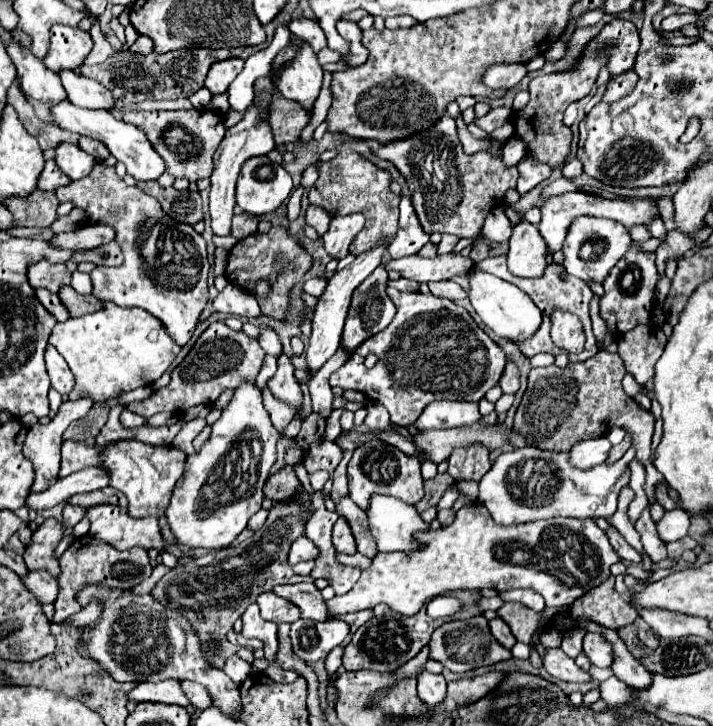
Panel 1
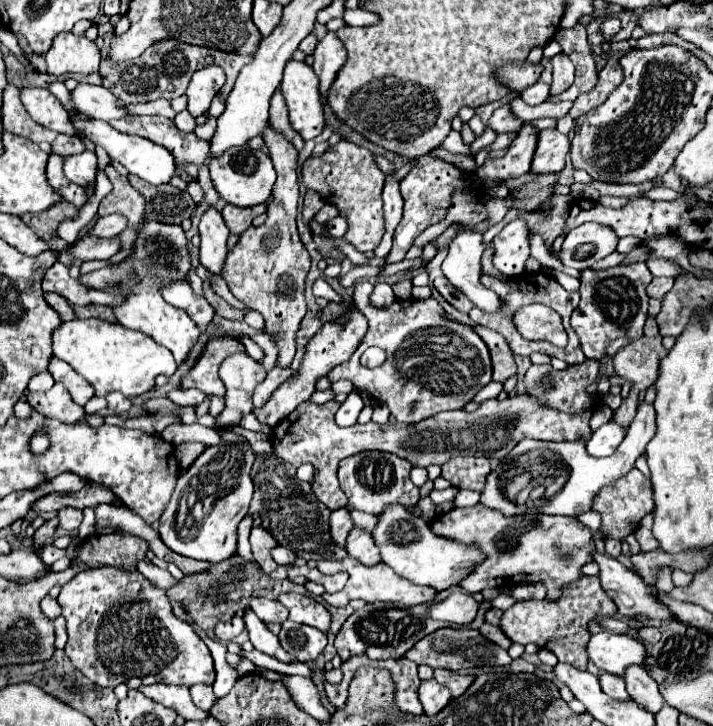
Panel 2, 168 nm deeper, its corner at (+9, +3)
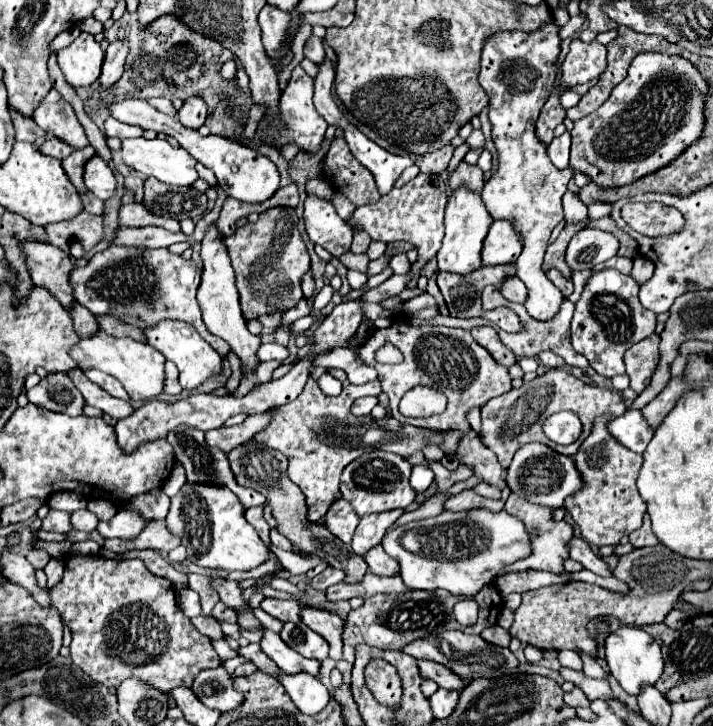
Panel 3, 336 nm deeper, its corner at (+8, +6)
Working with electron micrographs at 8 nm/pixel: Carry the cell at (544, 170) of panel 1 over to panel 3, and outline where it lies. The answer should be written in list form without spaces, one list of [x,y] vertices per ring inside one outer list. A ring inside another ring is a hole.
[[[569,132],[561,134],[559,138],[555,138],[555,140],[547,146],[549,160],[555,164],[555,168],[563,170],[563,168],[569,166],[569,146],[571,146],[571,136],[569,136]]]

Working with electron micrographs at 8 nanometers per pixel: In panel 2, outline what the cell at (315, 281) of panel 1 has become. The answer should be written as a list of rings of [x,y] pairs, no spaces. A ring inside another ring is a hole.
[[[322,278],[314,281],[312,293],[314,293],[316,297],[324,297],[324,299],[330,299],[330,301],[342,301],[342,299],[334,293],[334,289],[332,289],[332,287],[330,287]]]

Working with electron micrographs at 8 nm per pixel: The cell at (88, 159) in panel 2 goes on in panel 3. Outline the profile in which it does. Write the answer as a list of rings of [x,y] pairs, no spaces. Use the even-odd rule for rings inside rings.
[[[93,156],[85,164],[85,186],[101,200],[109,200],[115,194],[117,180],[113,170],[105,164],[101,156]]]

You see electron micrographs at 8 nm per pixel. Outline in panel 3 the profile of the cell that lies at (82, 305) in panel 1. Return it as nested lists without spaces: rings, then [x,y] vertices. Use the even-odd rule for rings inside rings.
[[[99,316],[99,326],[103,332],[111,334],[111,336],[119,336],[119,338],[135,338],[139,342],[147,342],[147,338],[143,336],[143,332],[135,326],[129,326],[125,322],[119,322],[117,318],[113,316]]]

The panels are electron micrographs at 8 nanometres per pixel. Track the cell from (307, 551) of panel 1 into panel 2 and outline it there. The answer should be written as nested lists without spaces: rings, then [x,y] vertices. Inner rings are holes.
[[[254,527],[252,529],[252,535],[250,535],[250,543],[252,543],[252,553],[254,553],[254,559],[258,561],[258,565],[266,573],[272,573],[274,571],[272,549],[280,547],[278,541],[264,527]]]

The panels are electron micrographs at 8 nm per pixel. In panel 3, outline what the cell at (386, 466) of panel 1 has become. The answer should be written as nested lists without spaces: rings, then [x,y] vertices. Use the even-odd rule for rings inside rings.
[[[375,450],[353,460],[341,474],[341,496],[353,506],[359,516],[373,512],[387,512],[395,508],[407,508],[415,500],[415,490],[409,486],[411,464],[397,454]]]

